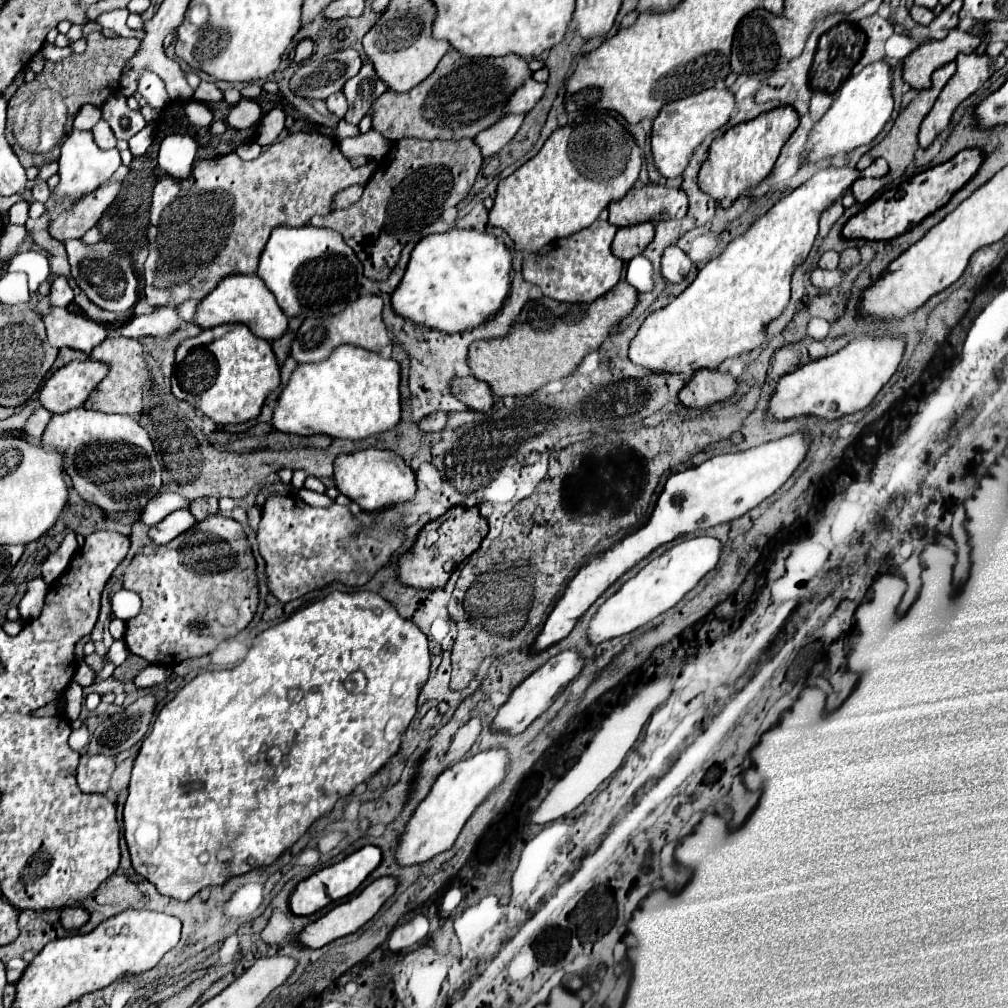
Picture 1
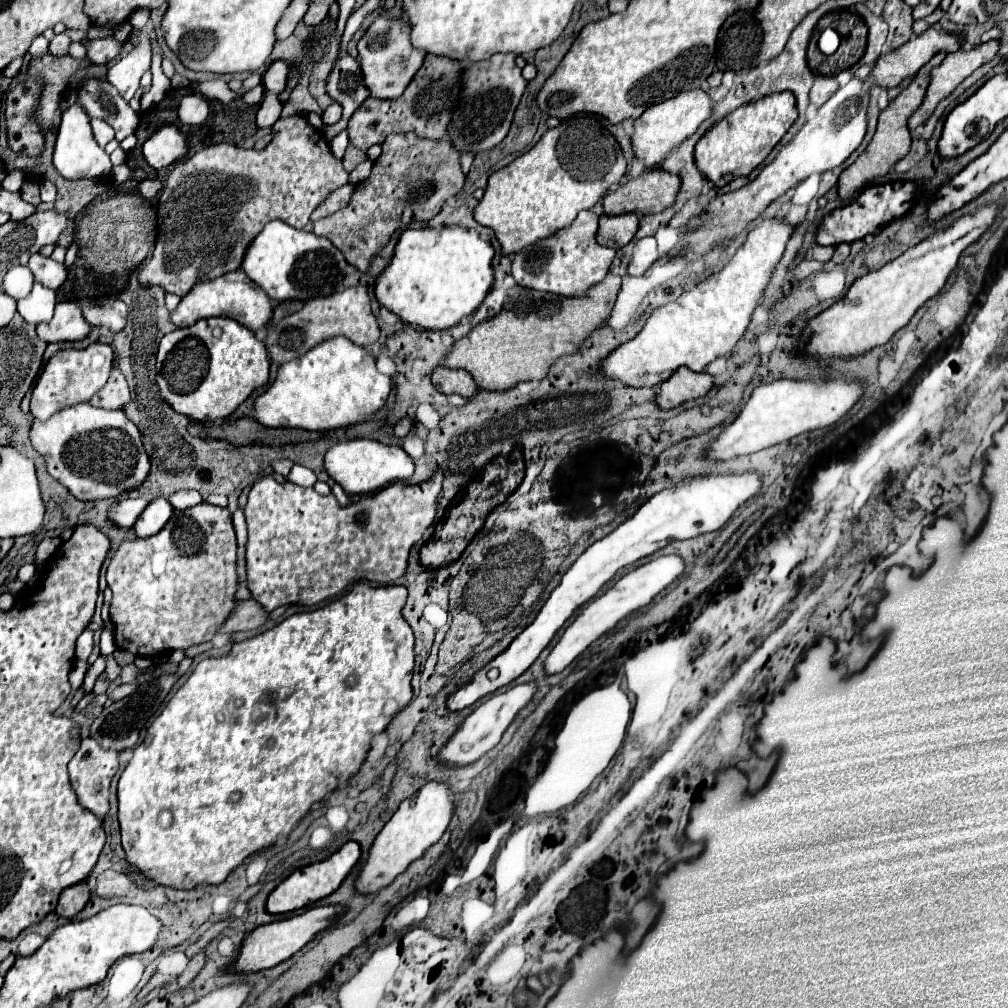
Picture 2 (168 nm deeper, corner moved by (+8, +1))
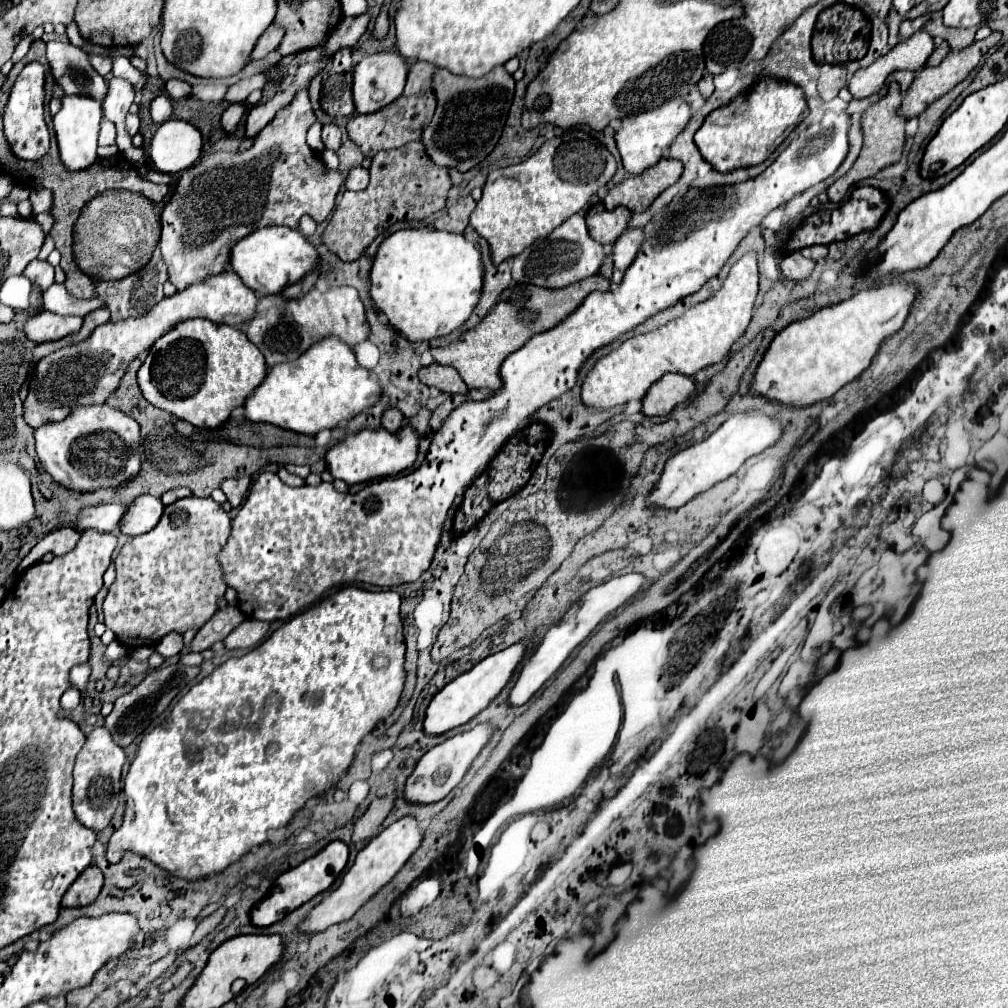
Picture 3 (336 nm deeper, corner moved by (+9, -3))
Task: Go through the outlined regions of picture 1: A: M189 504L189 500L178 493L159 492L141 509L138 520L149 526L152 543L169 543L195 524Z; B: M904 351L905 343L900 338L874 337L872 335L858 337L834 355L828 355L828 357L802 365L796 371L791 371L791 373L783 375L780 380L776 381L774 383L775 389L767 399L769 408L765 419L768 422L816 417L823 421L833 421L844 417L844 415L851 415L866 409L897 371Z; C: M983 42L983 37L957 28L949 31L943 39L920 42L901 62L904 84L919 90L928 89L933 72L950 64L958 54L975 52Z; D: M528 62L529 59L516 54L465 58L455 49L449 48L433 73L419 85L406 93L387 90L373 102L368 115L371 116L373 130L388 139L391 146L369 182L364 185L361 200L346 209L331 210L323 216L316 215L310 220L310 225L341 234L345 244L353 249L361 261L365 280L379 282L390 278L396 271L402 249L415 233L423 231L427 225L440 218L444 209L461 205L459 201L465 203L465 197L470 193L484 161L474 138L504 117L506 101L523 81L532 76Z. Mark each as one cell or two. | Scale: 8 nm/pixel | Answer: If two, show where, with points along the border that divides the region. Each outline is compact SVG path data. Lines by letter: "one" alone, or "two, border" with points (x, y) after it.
A: two, border (188, 508), (178, 508), (169, 512), (155, 524), (149, 526)
B: one
C: one
D: two, border (473, 139), (469, 137), (428, 139), (416, 136), (402, 136), (391, 143)

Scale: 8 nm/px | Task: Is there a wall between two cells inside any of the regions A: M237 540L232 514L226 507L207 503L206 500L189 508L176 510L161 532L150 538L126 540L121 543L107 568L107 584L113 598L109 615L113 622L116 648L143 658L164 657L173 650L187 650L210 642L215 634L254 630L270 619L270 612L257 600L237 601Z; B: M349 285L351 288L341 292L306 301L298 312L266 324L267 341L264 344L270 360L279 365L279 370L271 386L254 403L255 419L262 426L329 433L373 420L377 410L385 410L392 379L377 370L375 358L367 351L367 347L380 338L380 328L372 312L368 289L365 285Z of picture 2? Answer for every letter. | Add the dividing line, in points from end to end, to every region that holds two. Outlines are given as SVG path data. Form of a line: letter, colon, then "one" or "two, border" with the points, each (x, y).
A: two, border (237, 601), (233, 610), (218, 630), (219, 632)
B: two, border (366, 348), (345, 335), (334, 335), (279, 366)

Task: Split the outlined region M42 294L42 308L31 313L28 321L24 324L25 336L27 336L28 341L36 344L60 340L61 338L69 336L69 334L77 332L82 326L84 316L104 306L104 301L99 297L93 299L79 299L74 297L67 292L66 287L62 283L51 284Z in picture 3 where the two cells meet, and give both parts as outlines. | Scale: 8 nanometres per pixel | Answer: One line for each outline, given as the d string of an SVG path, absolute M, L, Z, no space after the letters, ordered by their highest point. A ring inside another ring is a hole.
M53 283L46 291L42 292L42 308L62 316L74 315L84 317L90 312L104 306L101 298L79 299L67 292L62 283Z
M43 308L31 313L24 324L24 334L28 341L36 344L60 340L80 330L83 317L68 315L62 316L47 312Z

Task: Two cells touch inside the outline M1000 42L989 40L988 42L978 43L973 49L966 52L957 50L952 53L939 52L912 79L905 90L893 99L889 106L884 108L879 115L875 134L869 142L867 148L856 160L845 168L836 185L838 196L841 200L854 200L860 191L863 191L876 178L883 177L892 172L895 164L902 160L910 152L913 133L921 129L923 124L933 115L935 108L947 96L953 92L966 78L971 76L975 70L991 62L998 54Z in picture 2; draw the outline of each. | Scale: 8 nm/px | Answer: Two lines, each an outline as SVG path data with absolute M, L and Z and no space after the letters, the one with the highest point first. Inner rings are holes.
M989 40L988 42L978 43L973 49L966 52L965 50L957 50L956 52L946 53L946 57L943 59L943 63L937 68L932 68L931 80L925 98L921 103L921 106L917 108L917 111L911 115L908 121L908 129L913 134L917 130L921 129L923 124L929 120L929 117L933 115L935 108L943 101L947 96L953 92L966 78L971 76L975 70L981 68L981 66L991 62L996 54L998 54L1000 42L998 40Z
M943 51L933 56L933 58L919 70L919 73L912 78L911 84L909 84L899 96L893 99L889 103L889 106L882 110L871 142L869 142L867 148L857 156L856 160L839 175L839 180L836 185L839 199L841 198L841 200L845 201L854 200L860 191L863 191L868 185L872 185L873 180L892 172L895 164L910 152L913 134L911 134L908 129L909 118L917 111L917 108L921 106L925 98L925 93L927 93L927 88L929 88L931 80L932 68L940 66L945 57L946 53Z

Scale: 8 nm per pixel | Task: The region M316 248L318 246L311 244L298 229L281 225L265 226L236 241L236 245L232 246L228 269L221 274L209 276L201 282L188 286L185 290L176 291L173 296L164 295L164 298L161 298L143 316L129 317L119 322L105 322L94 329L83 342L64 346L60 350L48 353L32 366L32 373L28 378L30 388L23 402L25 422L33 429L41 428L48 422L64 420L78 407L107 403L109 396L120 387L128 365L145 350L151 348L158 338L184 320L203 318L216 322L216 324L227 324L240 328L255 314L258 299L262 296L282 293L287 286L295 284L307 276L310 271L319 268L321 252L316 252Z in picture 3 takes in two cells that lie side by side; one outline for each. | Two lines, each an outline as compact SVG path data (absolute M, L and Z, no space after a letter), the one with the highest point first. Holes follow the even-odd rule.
M281 225L265 226L236 241L236 245L232 246L228 270L237 274L242 283L260 299L282 293L287 286L319 268L321 252L316 252L316 248L318 246L311 244L298 229Z
M227 269L185 290L176 291L173 296L164 295L143 316L105 322L83 342L48 353L33 364L28 378L28 396L23 402L23 418L36 429L48 422L64 420L78 407L105 404L109 396L120 387L128 365L176 324L191 318L203 318L216 324L240 328L255 314L257 304L255 292L245 286L237 274Z

